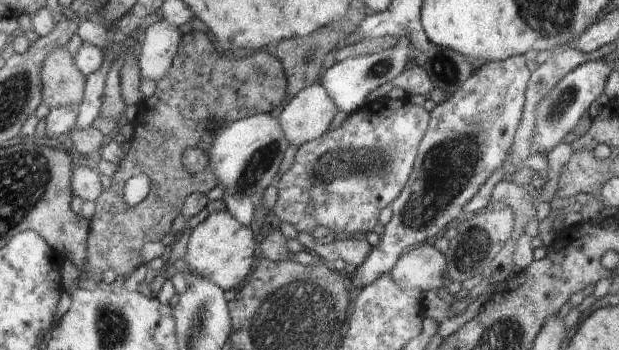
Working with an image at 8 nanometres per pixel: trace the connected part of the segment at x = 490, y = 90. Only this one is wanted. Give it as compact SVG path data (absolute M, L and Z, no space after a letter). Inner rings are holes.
M521 55L509 57L502 61L479 63L476 70L443 102L436 104L430 112L427 132L419 143L418 153L405 188L390 204L393 216L384 226L380 242L372 246L366 259L351 275L351 287L367 287L376 282L381 275L389 274L397 264L397 259L405 248L425 242L433 236L442 235L451 222L460 216L465 204L477 194L487 179L505 162L505 157L514 141L514 136L522 119L526 101L526 88L531 72L526 65L526 58Z

